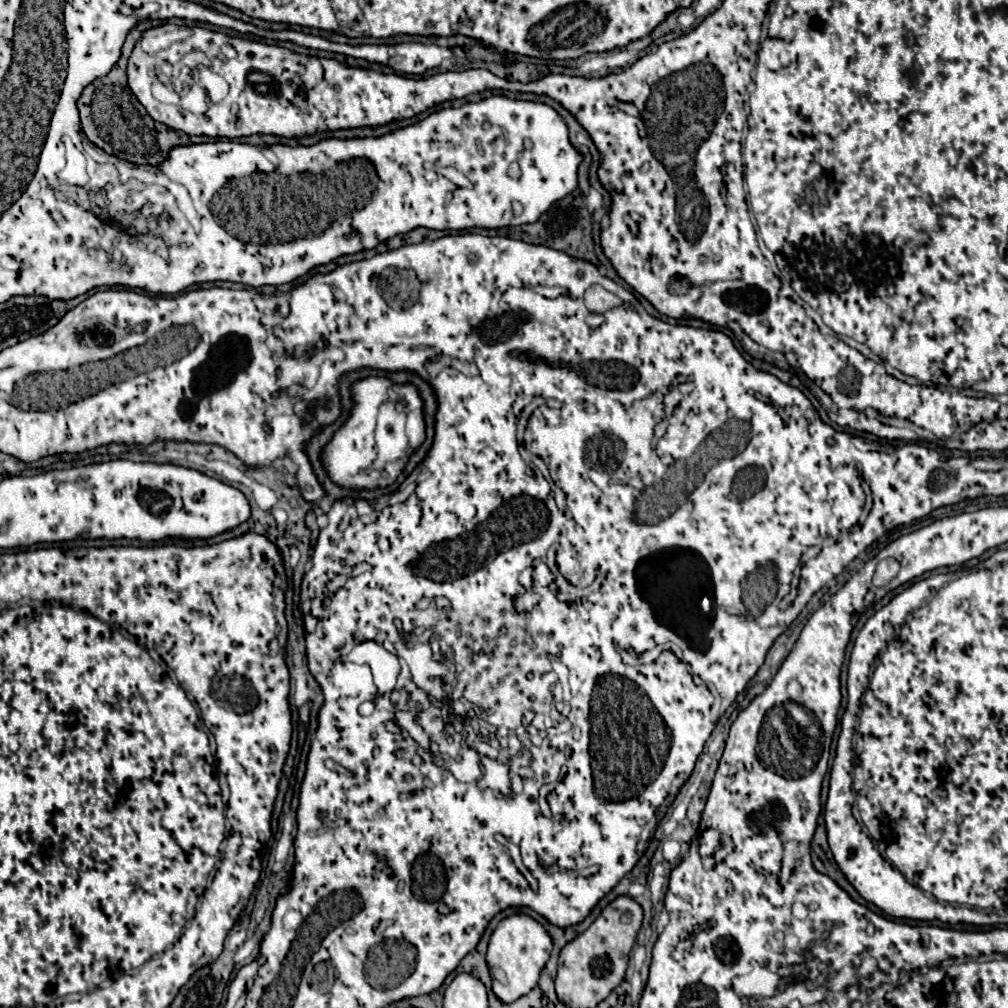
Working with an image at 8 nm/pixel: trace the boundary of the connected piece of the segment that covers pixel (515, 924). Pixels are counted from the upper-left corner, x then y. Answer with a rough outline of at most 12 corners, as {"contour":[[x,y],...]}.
{"contour":[[528,915],[502,919],[486,953],[494,995],[536,987],[552,939]]}

